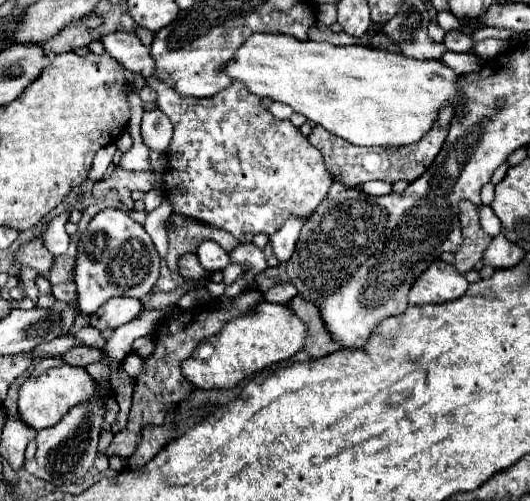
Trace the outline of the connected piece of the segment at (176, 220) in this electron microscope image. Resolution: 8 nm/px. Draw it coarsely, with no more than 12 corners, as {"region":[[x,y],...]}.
{"region":[[171,215],[167,221],[171,271],[199,243],[217,241],[231,251],[239,241],[229,231]]}

